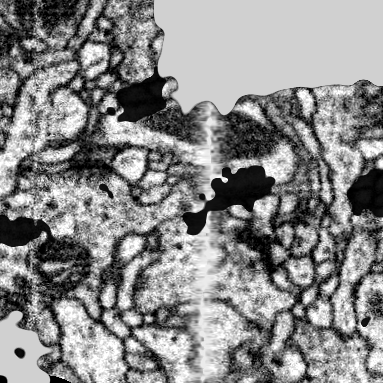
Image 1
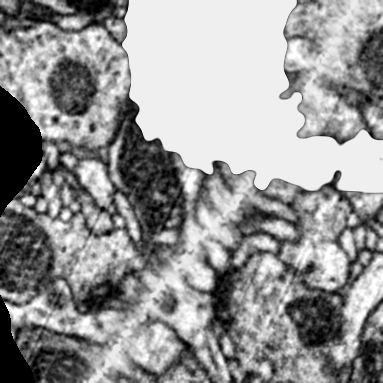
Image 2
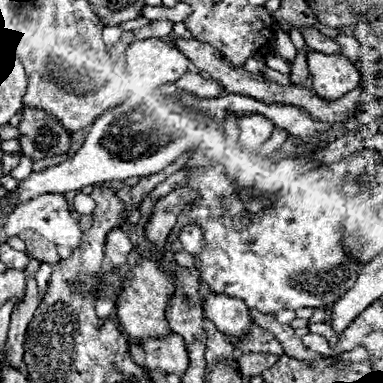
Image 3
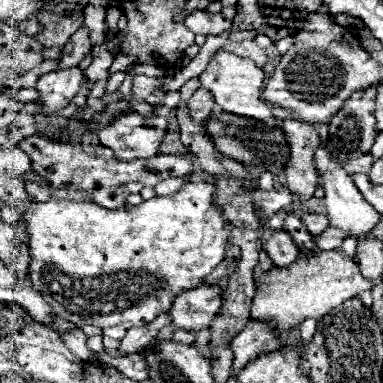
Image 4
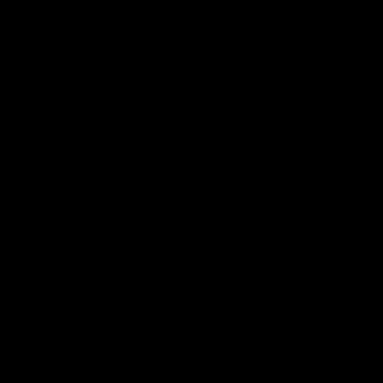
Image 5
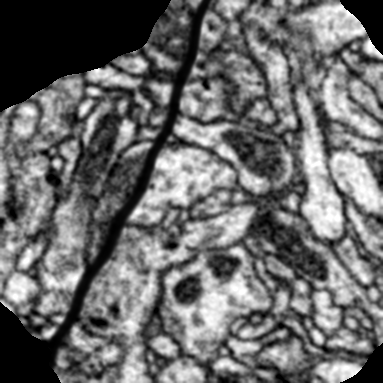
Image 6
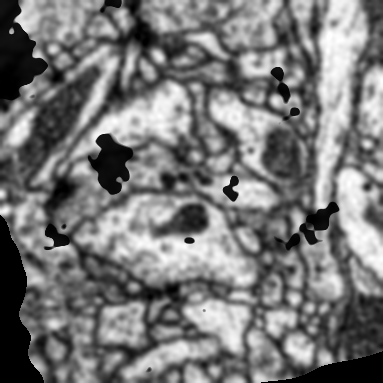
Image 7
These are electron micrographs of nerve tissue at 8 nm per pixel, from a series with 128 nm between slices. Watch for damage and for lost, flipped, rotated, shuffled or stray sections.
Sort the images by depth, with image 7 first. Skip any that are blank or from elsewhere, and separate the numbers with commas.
7, 6, 4, 3, 2, 1

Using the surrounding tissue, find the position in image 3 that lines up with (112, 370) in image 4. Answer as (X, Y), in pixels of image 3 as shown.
(295, 353)

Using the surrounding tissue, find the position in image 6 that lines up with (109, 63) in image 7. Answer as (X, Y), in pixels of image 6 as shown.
(110, 152)

